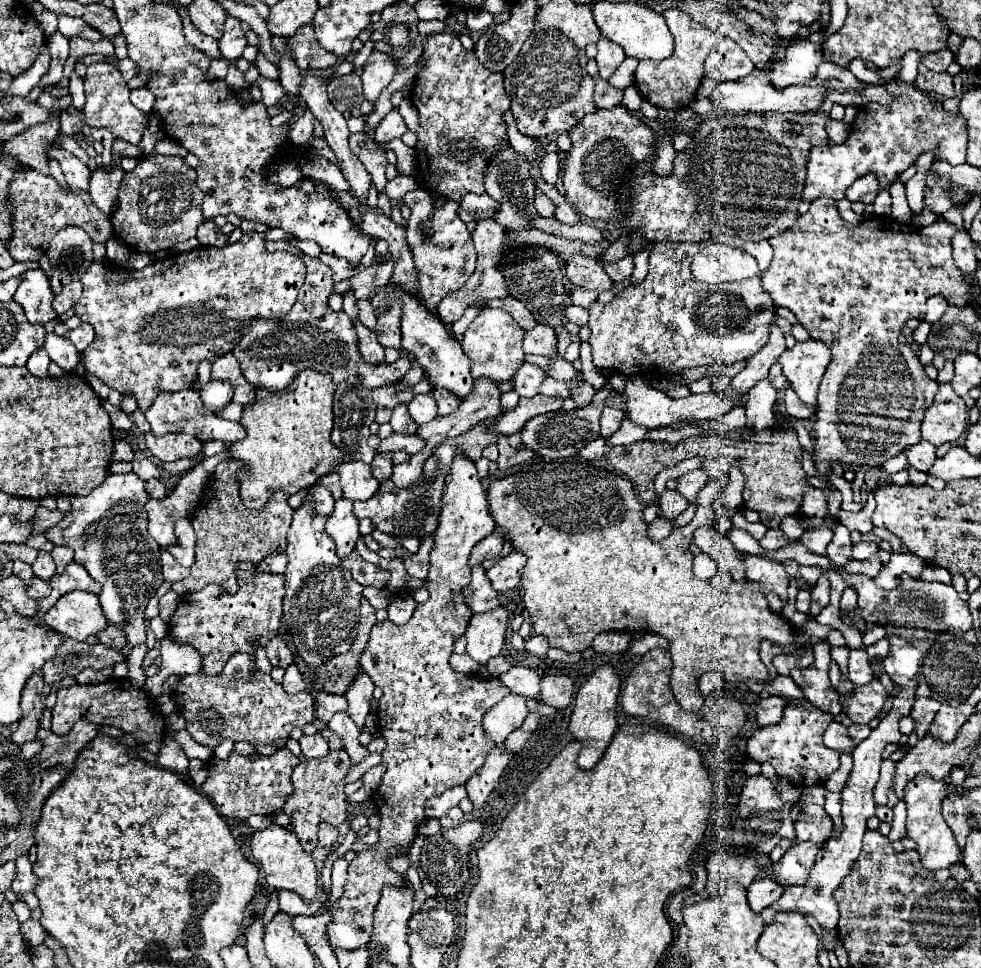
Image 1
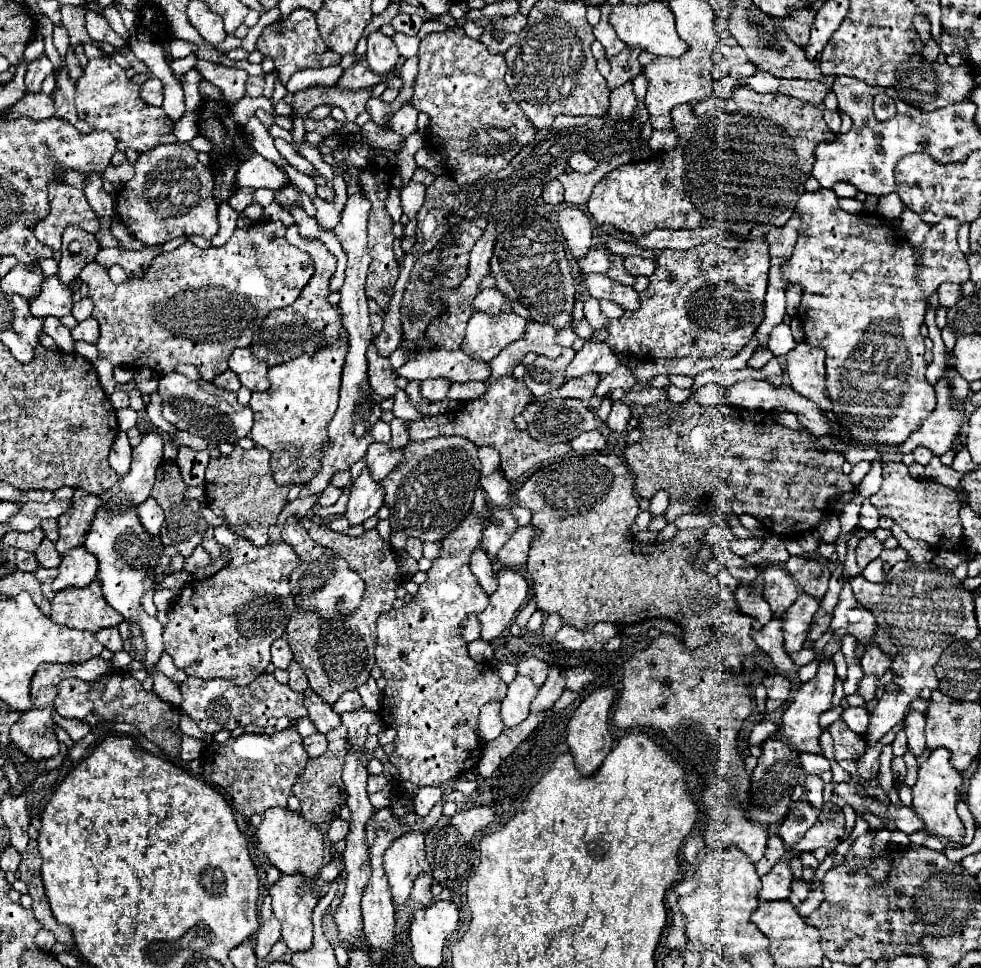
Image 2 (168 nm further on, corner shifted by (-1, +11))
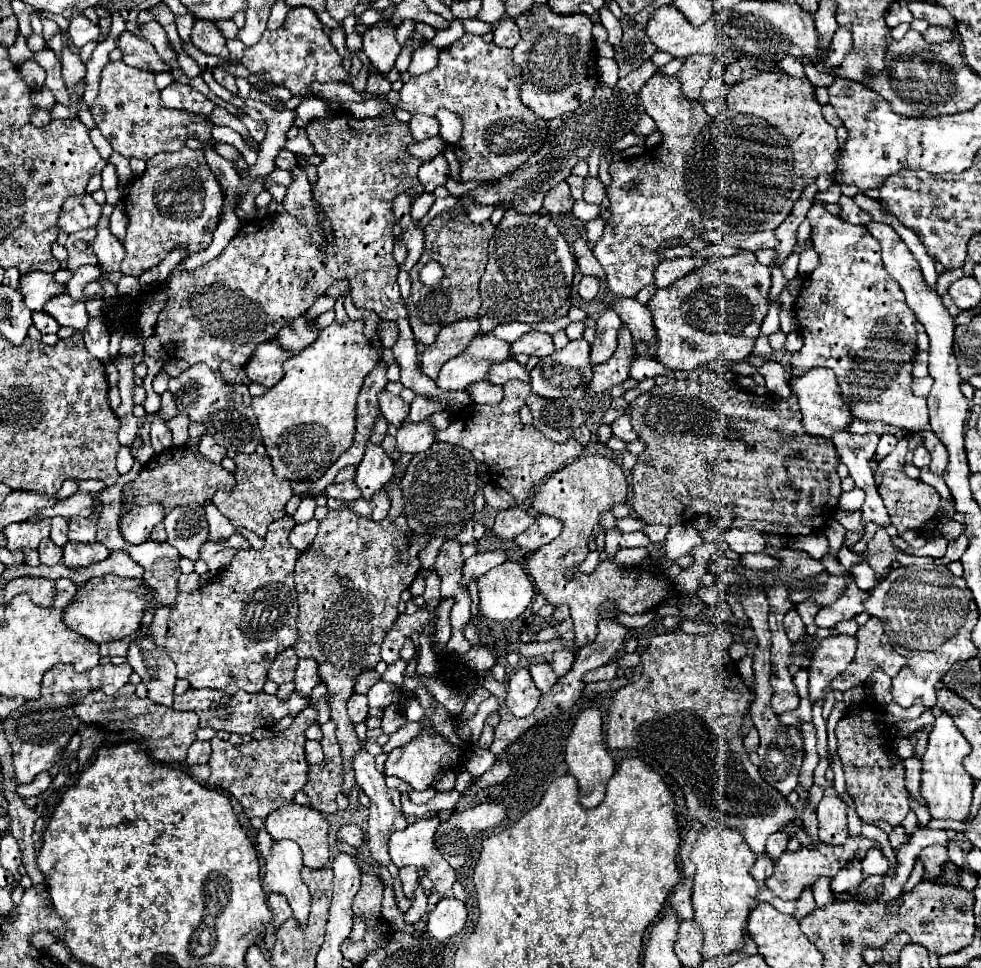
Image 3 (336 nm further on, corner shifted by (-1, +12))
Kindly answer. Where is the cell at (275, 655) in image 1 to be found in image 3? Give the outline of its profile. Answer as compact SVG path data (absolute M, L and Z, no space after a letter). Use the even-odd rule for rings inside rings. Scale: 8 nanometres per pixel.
M288 648L282 654L278 654L276 660L272 662L272 666L268 670L268 678L272 682L276 682L278 686L284 682L292 682L294 672L296 672L296 664L298 664L298 656L294 654L292 648Z

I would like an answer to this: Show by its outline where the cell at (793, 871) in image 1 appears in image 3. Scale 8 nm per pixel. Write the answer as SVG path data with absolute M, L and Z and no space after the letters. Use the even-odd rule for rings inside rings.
M822 798L818 804L818 836L822 842L840 844L848 836L848 820L846 820L846 804L840 798Z

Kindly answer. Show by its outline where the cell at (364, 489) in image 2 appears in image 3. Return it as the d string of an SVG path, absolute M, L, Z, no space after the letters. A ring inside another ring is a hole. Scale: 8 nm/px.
M366 444L366 452L362 462L356 470L356 484L362 490L362 496L366 500L372 498L374 492L378 492L394 474L394 462L388 458L388 454L382 450L380 444Z

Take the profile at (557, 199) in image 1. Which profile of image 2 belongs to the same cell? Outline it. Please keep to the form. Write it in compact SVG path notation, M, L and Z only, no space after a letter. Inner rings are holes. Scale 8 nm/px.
M562 209L558 213L558 223L574 259L582 259L592 247L592 221L582 209Z

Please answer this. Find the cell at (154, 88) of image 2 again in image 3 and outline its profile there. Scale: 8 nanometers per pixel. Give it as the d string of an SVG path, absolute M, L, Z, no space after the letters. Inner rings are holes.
M174 82L168 88L164 88L160 92L160 100L168 108L188 110L192 114L210 116L210 112L214 110L214 104L210 102L210 98L206 98L202 92L194 90L192 86L184 86L184 84L178 84L178 82Z

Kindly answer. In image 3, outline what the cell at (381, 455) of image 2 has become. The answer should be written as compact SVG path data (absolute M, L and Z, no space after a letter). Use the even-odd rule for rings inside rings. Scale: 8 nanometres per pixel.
M430 420L424 422L404 422L404 426L398 430L396 442L398 442L398 450L404 452L426 452L436 436L436 428Z

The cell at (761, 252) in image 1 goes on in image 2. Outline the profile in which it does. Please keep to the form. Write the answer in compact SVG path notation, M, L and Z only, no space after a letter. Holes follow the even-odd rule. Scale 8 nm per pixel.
M766 239L740 241L738 251L738 267L698 265L698 247L690 247L688 251L658 251L650 285L638 295L640 309L624 311L620 319L610 319L606 327L592 333L592 339L638 361L666 357L734 357L754 337L760 319L764 319L764 295L770 269L770 247Z

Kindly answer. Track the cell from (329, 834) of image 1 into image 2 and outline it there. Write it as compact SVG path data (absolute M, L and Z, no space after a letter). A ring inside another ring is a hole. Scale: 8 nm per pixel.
M334 819L332 821L332 825L330 825L330 829L328 829L328 839L332 841L332 843L336 843L336 841L340 841L340 839L344 839L348 835L348 823L344 821L344 819Z

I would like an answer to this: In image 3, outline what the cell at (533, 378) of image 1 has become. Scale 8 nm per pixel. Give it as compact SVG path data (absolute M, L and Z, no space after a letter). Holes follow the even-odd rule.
M574 340L568 342L566 348L540 358L540 362L530 370L532 378L532 392L544 398L572 398L572 400L586 400L590 394L586 392L590 380L592 380L592 362L590 362L590 342L586 340Z

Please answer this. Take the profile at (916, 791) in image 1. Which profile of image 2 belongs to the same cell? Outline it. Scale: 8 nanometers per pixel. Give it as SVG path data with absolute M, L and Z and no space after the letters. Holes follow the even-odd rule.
M936 749L920 765L920 769L918 769L918 781L914 785L912 809L924 821L924 827L928 831L932 831L934 835L946 839L948 843L954 843L954 845L960 847L962 841L964 841L964 823L956 815L956 801L958 801L958 797L962 793L962 777L950 765L948 759L950 759L950 751L948 749Z

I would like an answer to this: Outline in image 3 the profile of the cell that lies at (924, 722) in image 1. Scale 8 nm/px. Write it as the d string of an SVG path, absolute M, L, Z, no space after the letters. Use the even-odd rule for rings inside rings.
M912 756L904 764L906 764L906 790L908 790L908 796L914 798L920 806L926 806L926 800L920 796L920 768L922 768L920 758Z

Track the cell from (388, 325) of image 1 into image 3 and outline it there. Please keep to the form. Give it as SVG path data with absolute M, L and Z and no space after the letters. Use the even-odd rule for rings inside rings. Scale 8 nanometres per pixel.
M458 208L444 210L424 226L424 254L410 270L412 292L406 300L406 310L416 342L430 346L436 342L436 336L444 326L464 318L480 316L482 298L478 284L488 264L488 242L494 236L494 230L496 226L490 220L484 224L474 224L468 214ZM428 262L438 262L444 268L444 278L438 286L424 286L420 282L420 268L424 268Z

